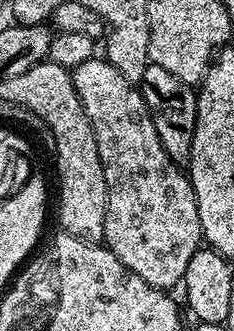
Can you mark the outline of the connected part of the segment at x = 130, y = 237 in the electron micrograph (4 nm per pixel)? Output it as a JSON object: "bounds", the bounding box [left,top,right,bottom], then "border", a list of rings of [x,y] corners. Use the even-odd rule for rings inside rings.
{"bounds":[72,61,204,290],"border":[[[85,61],[73,69],[72,76],[84,111],[92,123],[96,147],[100,151],[100,163],[104,167],[106,210],[102,241],[105,248],[110,249],[112,255],[116,255],[116,259],[128,267],[128,271],[140,275],[144,283],[157,289],[173,290],[173,285],[183,284],[188,262],[204,245],[200,211],[196,207],[194,188],[187,170],[178,166],[168,151],[164,151],[160,135],[156,135],[156,123],[150,118],[142,98],[141,88],[129,81],[111,61]]]}

